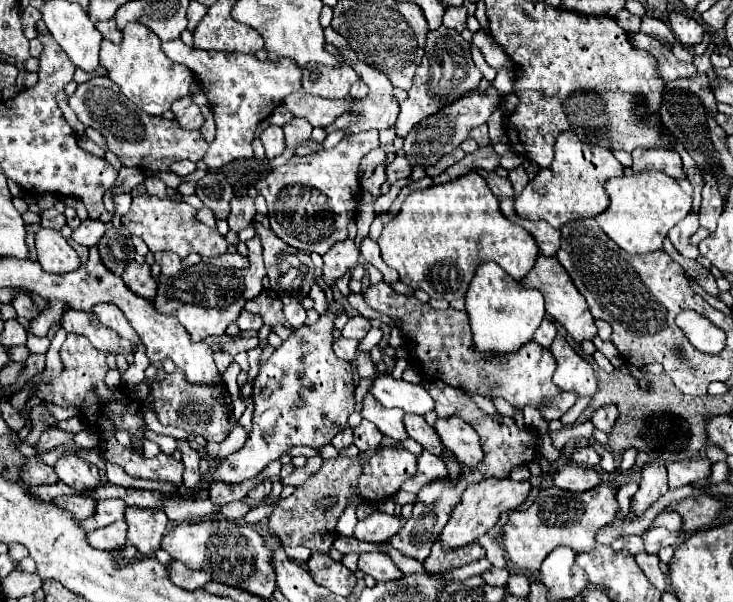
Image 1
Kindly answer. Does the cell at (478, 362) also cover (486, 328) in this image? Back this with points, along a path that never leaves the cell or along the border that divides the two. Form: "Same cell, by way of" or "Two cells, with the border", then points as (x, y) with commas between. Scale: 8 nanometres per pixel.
Two cells, with the border (466, 310), (466, 313), (469, 315), (475, 350), (485, 353), (512, 354), (533, 340)

